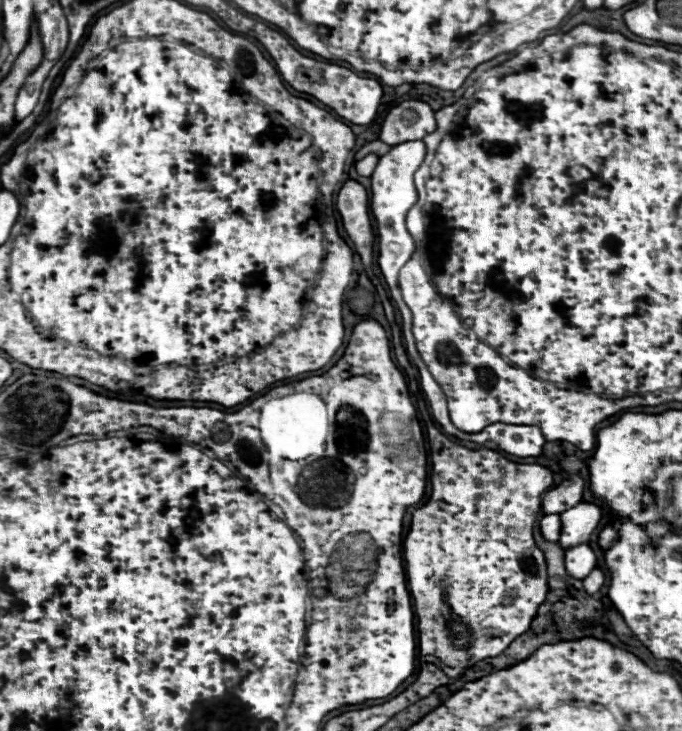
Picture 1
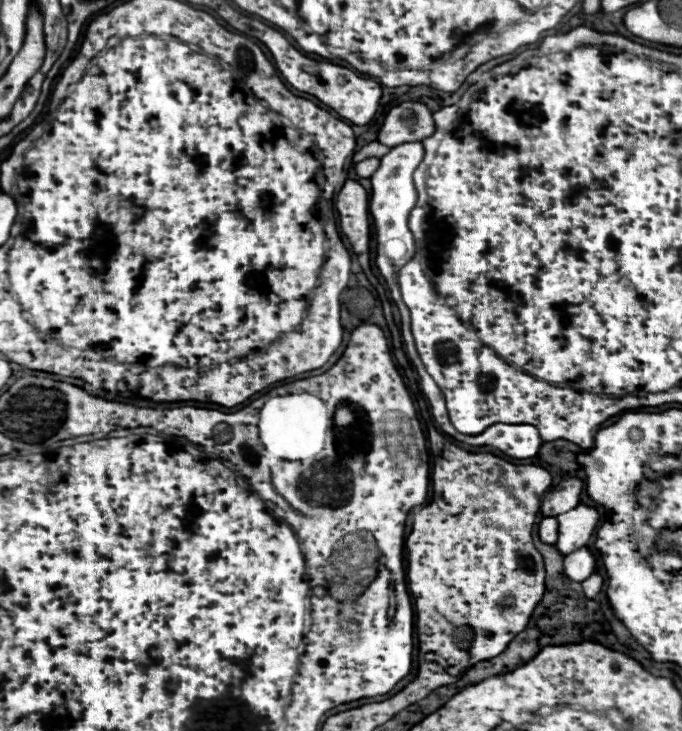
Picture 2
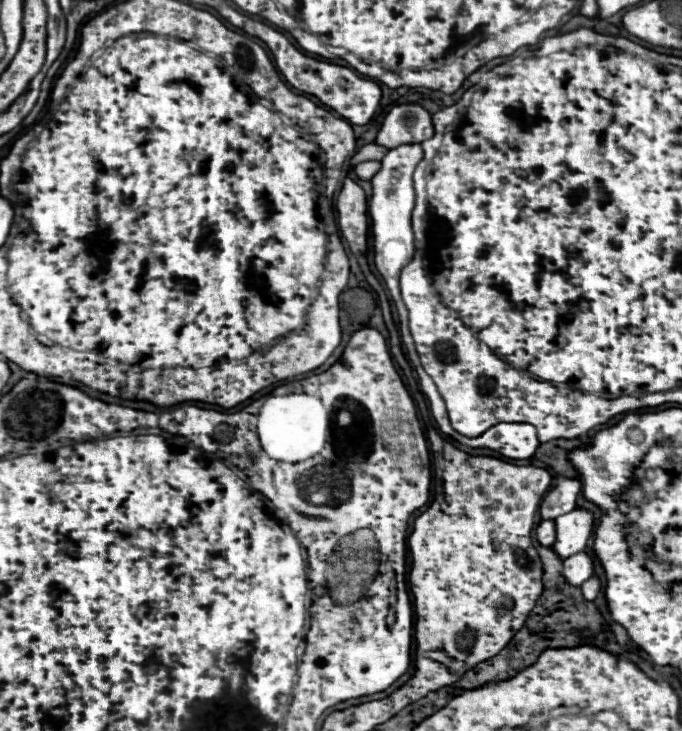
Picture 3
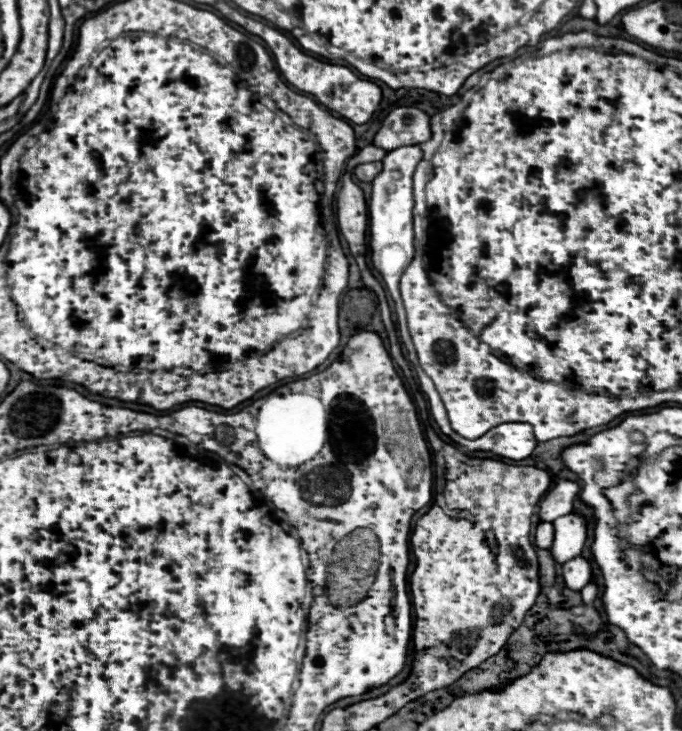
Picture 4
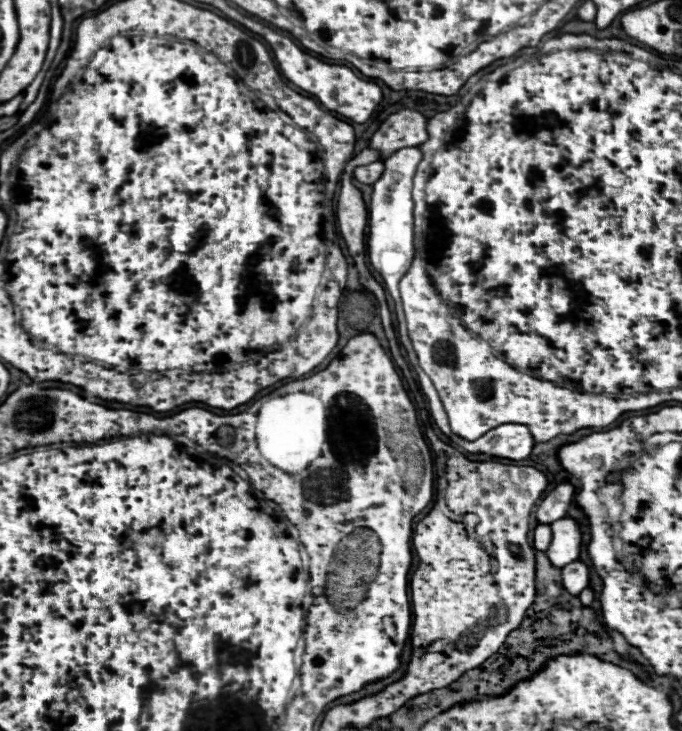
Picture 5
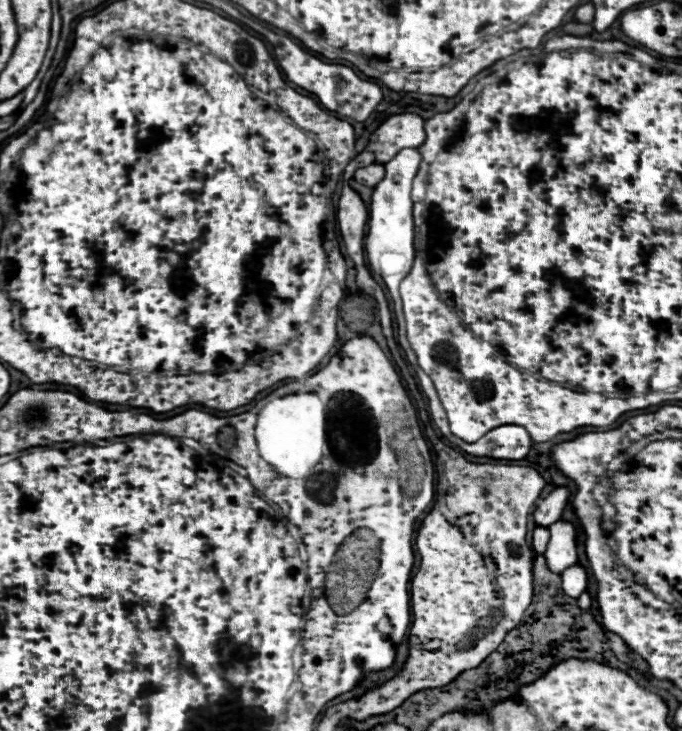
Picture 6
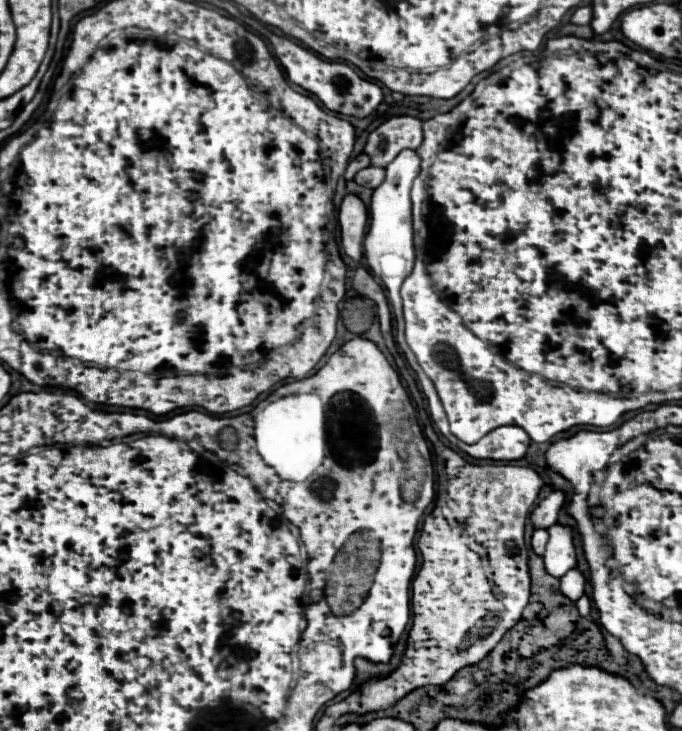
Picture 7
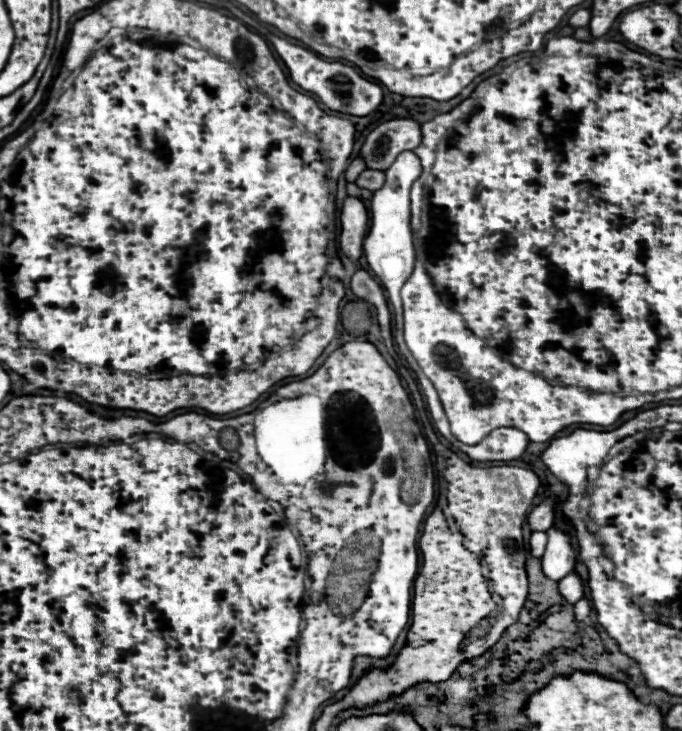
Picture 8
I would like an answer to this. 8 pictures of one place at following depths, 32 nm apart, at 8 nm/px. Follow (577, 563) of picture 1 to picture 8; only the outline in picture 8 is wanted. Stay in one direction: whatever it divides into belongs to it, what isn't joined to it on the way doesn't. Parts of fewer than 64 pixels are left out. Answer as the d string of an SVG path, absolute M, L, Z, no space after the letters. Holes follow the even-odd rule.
M570 572L568 576L564 576L558 584L558 592L570 602L576 604L582 596L584 596L584 582L576 572Z

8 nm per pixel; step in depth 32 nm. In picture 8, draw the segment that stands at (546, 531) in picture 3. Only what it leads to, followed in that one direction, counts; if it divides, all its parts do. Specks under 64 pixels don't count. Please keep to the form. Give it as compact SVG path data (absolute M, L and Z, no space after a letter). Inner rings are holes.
M534 532L534 534L530 536L530 554L540 558L540 556L544 554L546 540L548 540L548 534L546 534L546 532Z

